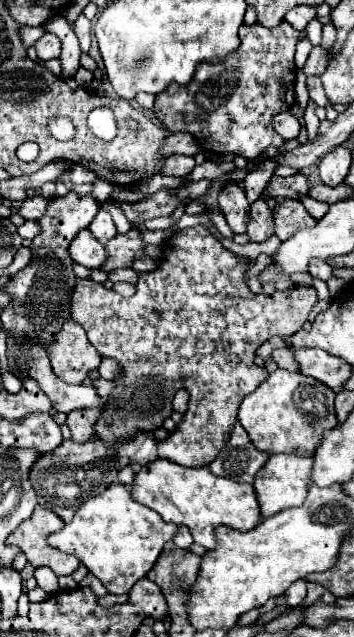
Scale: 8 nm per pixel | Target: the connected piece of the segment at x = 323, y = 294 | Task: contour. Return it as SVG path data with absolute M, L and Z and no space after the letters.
M314 278L313 279L313 287L317 291L318 295L318 304L313 308L312 312L310 313L310 316L308 317L308 321L313 322L317 316L317 314L321 311L324 311L330 306L332 303L333 297L330 294L330 291L327 287L326 282Z

